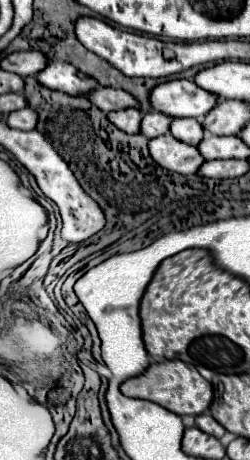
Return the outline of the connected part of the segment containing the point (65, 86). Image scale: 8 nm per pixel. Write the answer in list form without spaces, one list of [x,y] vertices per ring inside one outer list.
[[[48,60],[46,68],[36,74],[36,80],[46,88],[60,90],[60,92],[66,92],[72,96],[82,96],[84,92],[90,92],[98,86],[96,80],[82,74],[72,64],[54,62],[54,60]]]

